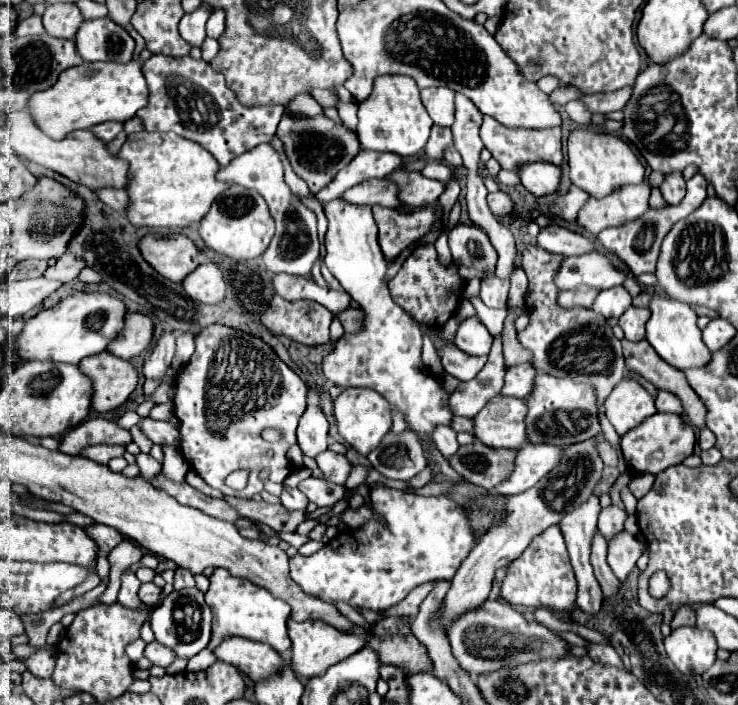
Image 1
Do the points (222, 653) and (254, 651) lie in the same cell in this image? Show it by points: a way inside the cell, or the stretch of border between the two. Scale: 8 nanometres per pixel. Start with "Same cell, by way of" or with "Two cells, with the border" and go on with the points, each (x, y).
Same cell, by way of (238, 647)

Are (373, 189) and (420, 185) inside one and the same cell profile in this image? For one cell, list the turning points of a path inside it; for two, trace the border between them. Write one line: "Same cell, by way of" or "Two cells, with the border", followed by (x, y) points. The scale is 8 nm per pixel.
Two cells, with the border (387, 178), (397, 184), (397, 187), (399, 188), (399, 197), (402, 201), (402, 207)

